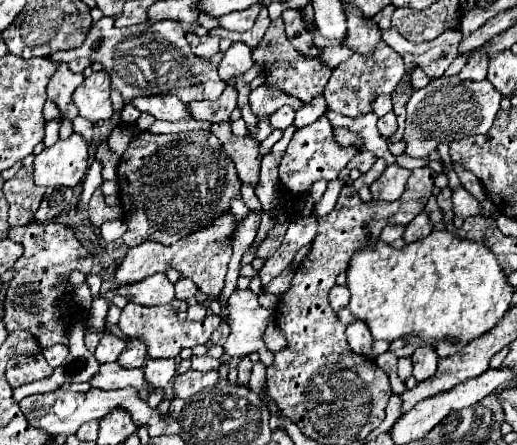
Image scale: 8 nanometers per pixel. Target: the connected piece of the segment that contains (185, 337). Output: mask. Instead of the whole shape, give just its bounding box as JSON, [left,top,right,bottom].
[118,304,220,358]

